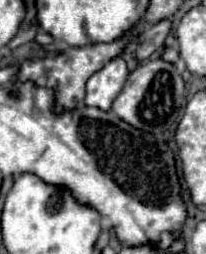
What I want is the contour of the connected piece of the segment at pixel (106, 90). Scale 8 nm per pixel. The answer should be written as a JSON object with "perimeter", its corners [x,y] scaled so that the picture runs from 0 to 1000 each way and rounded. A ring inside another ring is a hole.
{"perimeter":[[[553,228],[524,252],[505,252],[417,323],[417,417],[534,433],[553,386],[592,362],[612,291],[621,268],[592,228]]]}

